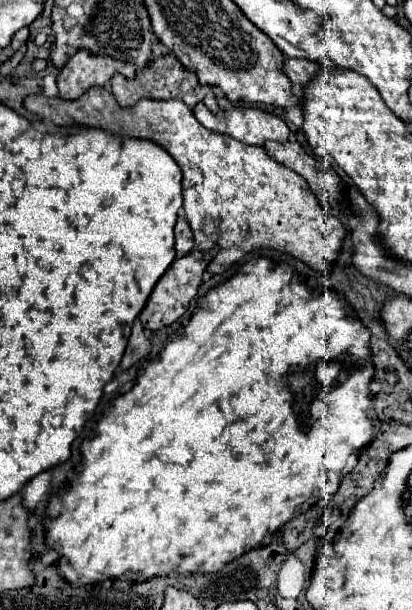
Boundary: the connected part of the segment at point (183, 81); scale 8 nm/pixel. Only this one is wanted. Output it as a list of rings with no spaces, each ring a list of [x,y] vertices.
[[[172,54],[154,60],[146,70],[138,72],[134,80],[128,80],[128,78],[116,74],[116,76],[112,78],[112,82],[110,82],[110,90],[112,90],[114,98],[116,98],[116,102],[118,102],[120,106],[124,106],[124,108],[134,106],[134,104],[136,104],[138,100],[142,100],[142,98],[154,98],[154,100],[180,98],[184,104],[188,104],[188,106],[192,106],[192,108],[194,108],[198,102],[202,102],[202,104],[206,104],[206,108],[208,108],[212,114],[218,114],[218,110],[220,110],[218,104],[216,104],[216,96],[214,96],[212,88],[210,88],[210,86],[202,86],[202,84],[198,82],[198,78],[194,76],[194,72],[190,72],[188,68],[184,68],[184,66],[178,62],[178,58],[172,56]]]

